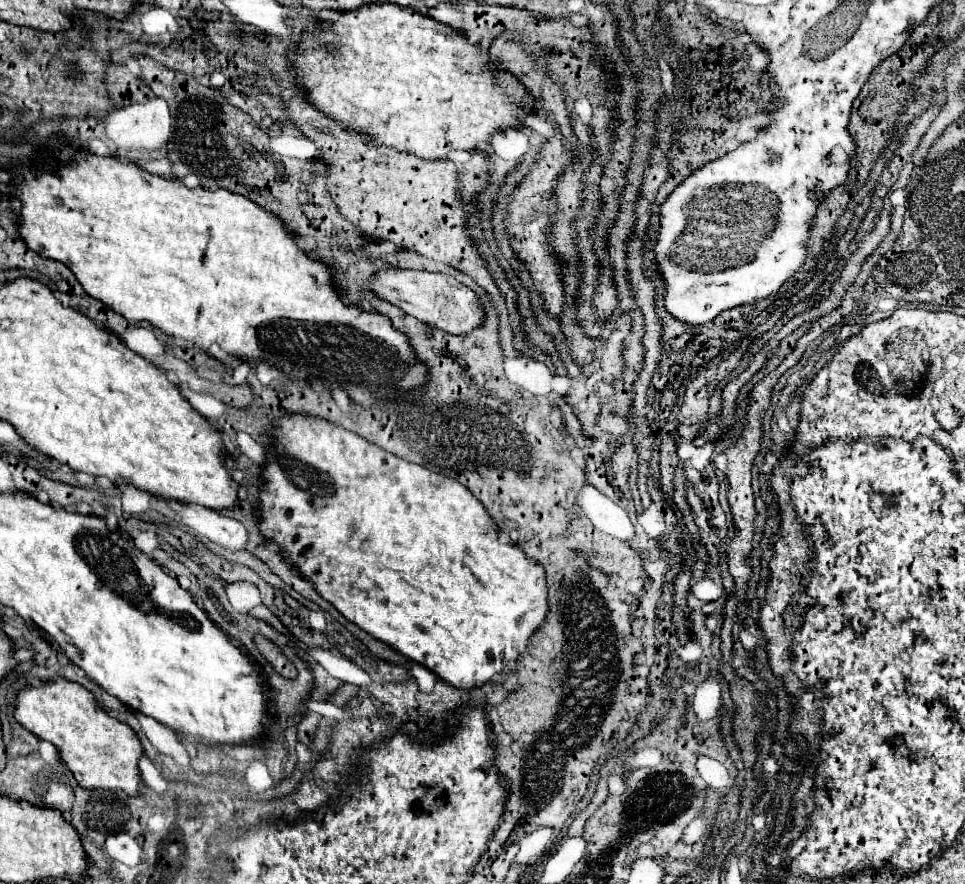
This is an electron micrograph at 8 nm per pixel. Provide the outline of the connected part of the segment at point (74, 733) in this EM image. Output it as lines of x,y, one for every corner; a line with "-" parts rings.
54,676
44,686
26,686
16,694
14,718
40,740
48,740
58,748
62,762
70,768
82,788
124,790
130,796
138,794
142,778
138,774
138,758
144,754
134,730
112,718
84,686

